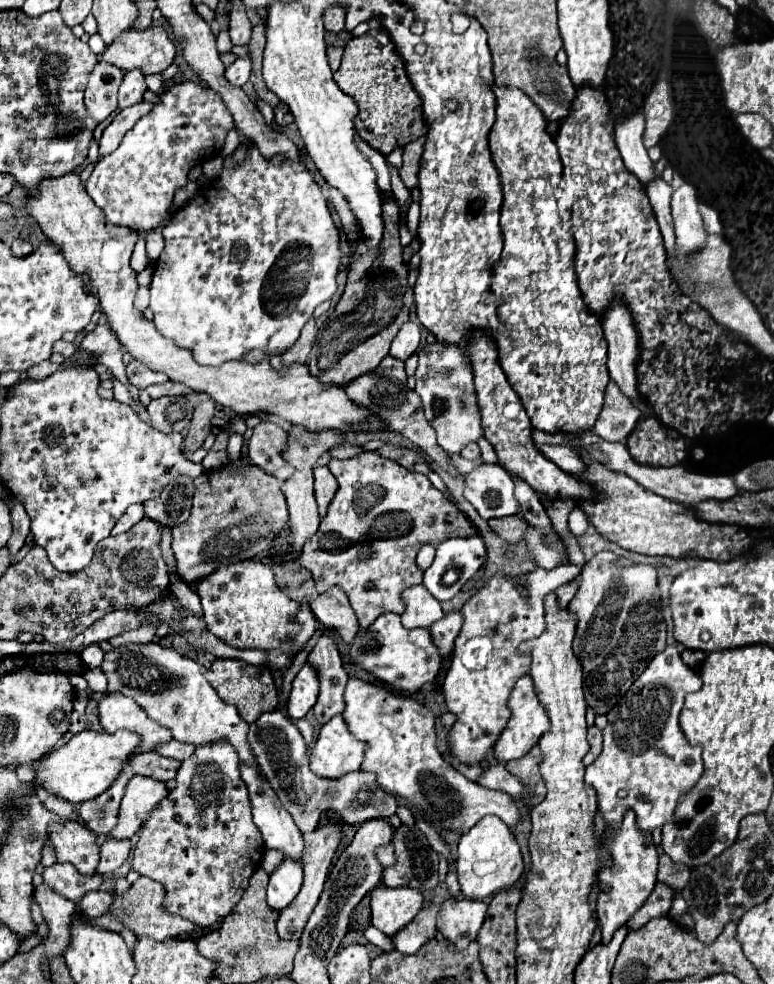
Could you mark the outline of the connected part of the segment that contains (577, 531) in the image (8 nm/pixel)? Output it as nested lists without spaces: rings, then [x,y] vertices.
[[[575,507],[575,509],[571,511],[571,515],[569,515],[569,529],[571,529],[571,533],[573,533],[575,537],[583,535],[585,529],[587,529],[587,523],[589,523],[589,519],[585,517],[585,513],[583,513],[579,507]]]

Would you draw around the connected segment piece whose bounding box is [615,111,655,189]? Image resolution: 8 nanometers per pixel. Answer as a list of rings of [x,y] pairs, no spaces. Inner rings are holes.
[[[635,111],[629,117],[621,117],[621,121],[617,121],[615,125],[615,143],[623,157],[625,167],[639,179],[643,189],[647,189],[655,177],[655,171],[653,171],[653,161],[649,159],[647,149],[643,147],[641,141],[643,129],[645,129],[645,119],[641,111]]]

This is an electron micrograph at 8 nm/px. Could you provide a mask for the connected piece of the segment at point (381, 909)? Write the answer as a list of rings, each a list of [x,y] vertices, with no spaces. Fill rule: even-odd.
[[[379,885],[371,891],[371,925],[393,937],[409,925],[423,905],[423,895],[417,889],[389,889]]]

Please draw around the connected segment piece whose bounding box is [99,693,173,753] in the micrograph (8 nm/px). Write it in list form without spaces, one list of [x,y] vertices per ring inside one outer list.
[[[121,693],[107,695],[99,701],[99,721],[107,733],[115,733],[121,729],[137,733],[141,737],[137,753],[157,751],[159,745],[165,745],[173,739],[169,729],[157,725],[145,713],[145,709],[141,709],[131,697],[125,697]]]

